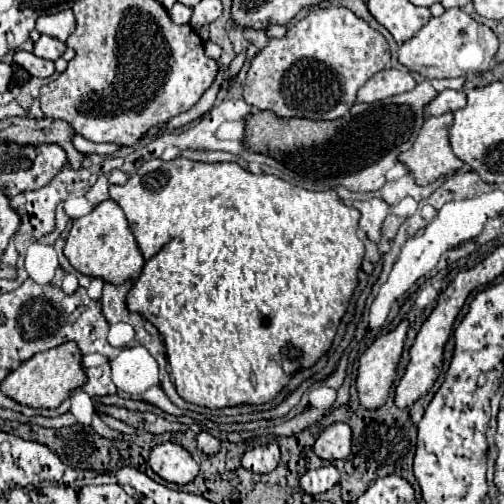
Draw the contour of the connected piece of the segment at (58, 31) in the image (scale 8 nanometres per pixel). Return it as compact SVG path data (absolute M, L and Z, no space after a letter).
M64 10L64 12L52 14L52 16L40 16L36 20L36 30L40 34L54 36L62 42L66 42L66 38L74 32L74 28L76 28L76 18L74 18L72 10Z

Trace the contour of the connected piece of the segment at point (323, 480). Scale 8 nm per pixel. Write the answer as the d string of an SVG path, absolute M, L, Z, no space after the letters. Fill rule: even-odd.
M326 464L322 468L316 468L316 470L308 470L302 478L300 478L300 488L306 492L306 494L322 494L326 490L330 490L336 482L340 480L340 472L332 466L332 464Z

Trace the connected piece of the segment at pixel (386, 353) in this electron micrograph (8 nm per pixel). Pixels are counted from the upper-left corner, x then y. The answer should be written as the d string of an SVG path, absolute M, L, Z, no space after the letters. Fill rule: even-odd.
M402 320L392 332L380 336L374 340L374 344L362 354L360 358L360 368L358 368L358 378L356 378L356 388L358 388L358 398L360 404L368 410L376 410L380 408L390 392L390 386L394 384L396 378L396 368L398 362L402 358L402 350L404 350L404 340L406 340L406 332L408 332L408 320Z

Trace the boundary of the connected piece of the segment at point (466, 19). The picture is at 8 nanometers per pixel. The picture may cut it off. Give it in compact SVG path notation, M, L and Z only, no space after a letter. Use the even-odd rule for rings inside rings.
M450 8L442 16L432 18L414 38L404 42L398 50L398 60L408 70L414 70L430 80L456 78L486 72L490 68L496 50L498 38L488 26L478 24L460 8Z

